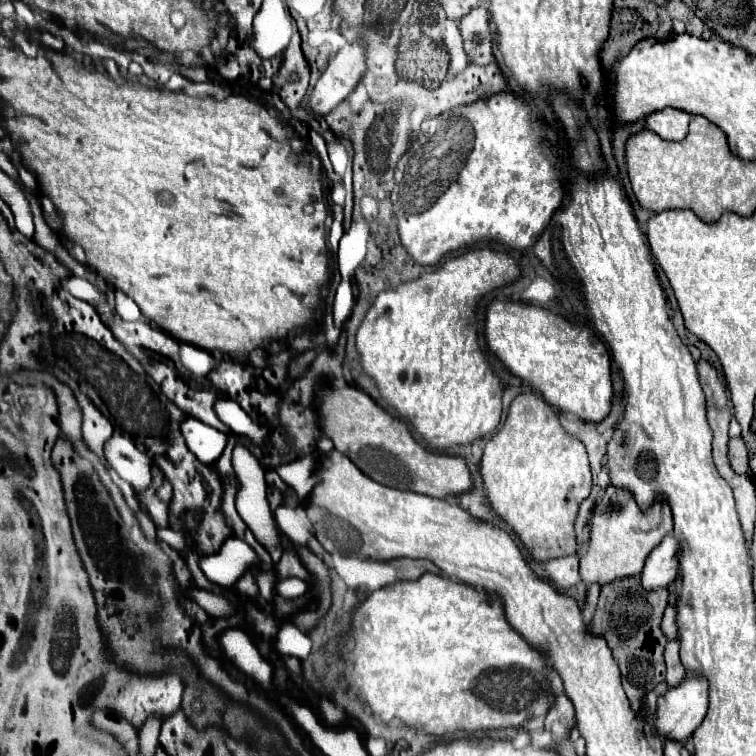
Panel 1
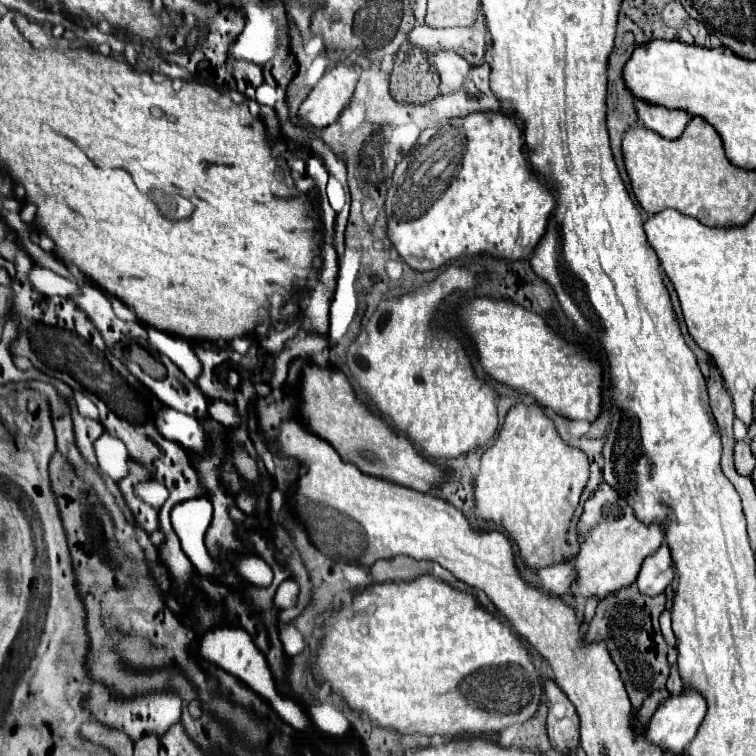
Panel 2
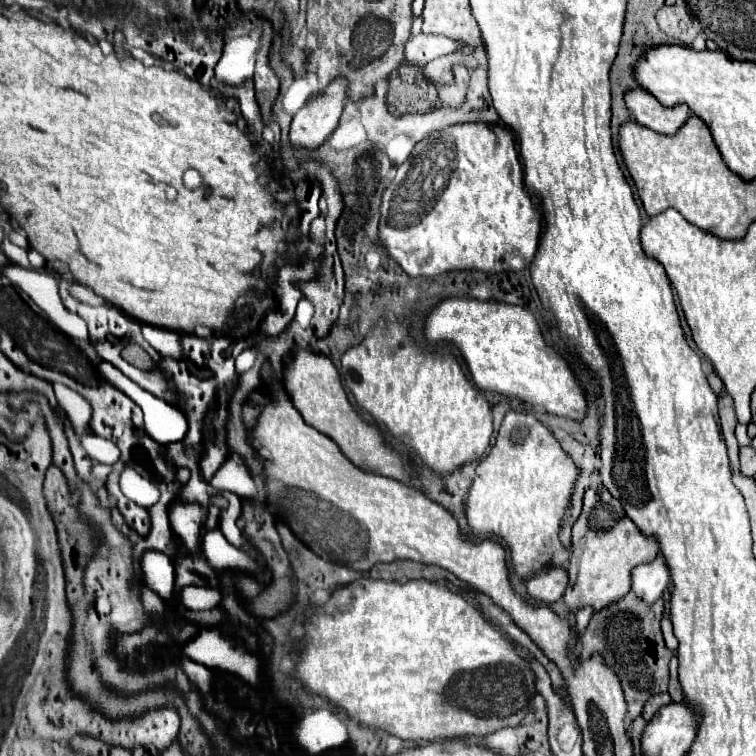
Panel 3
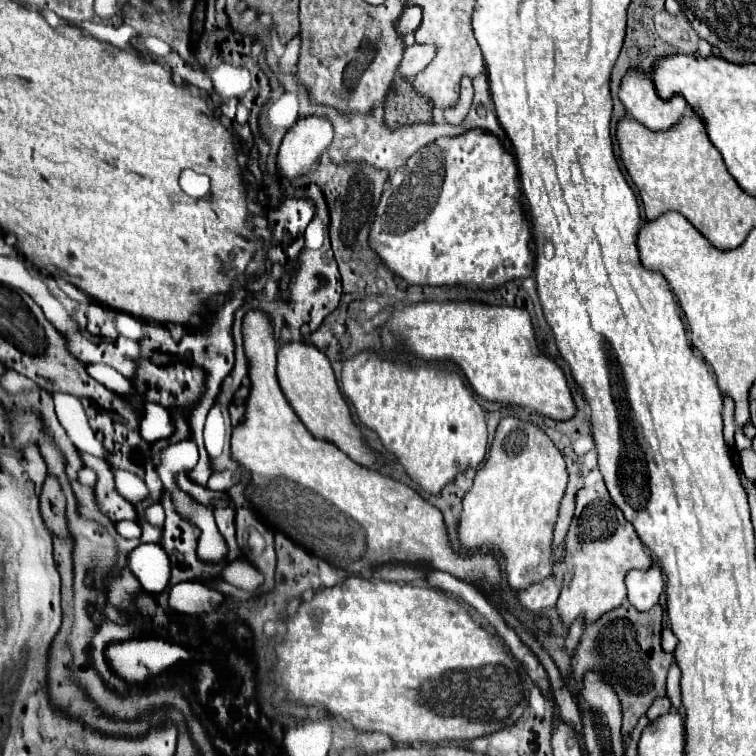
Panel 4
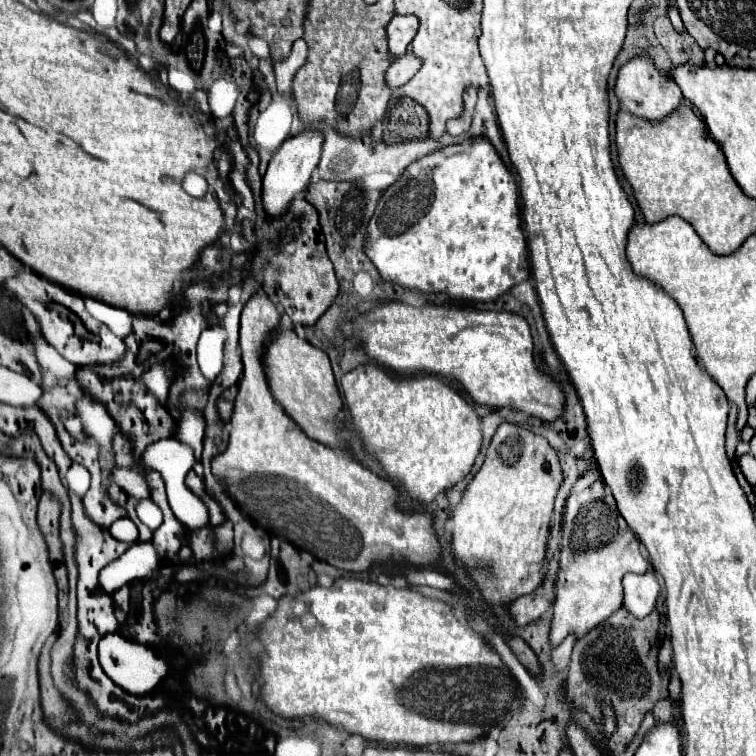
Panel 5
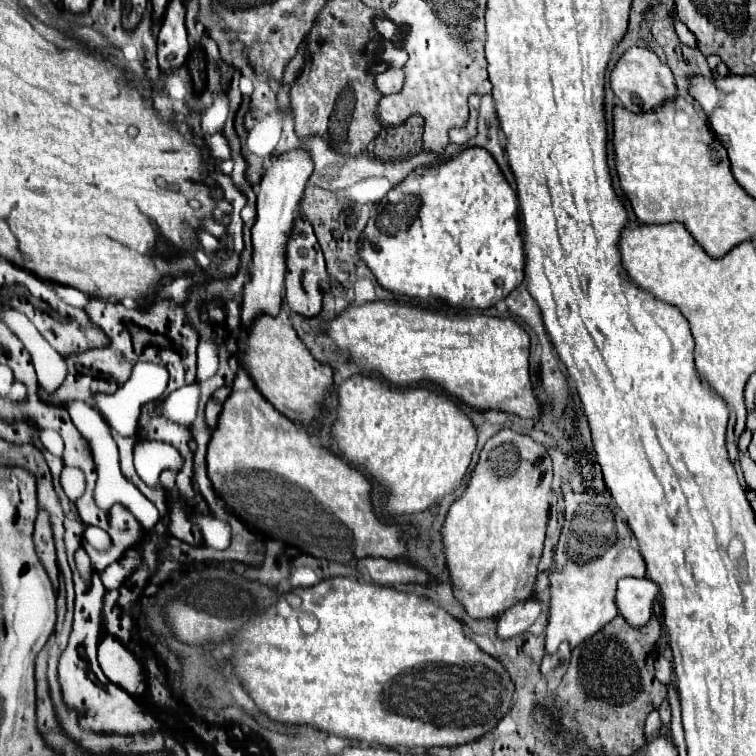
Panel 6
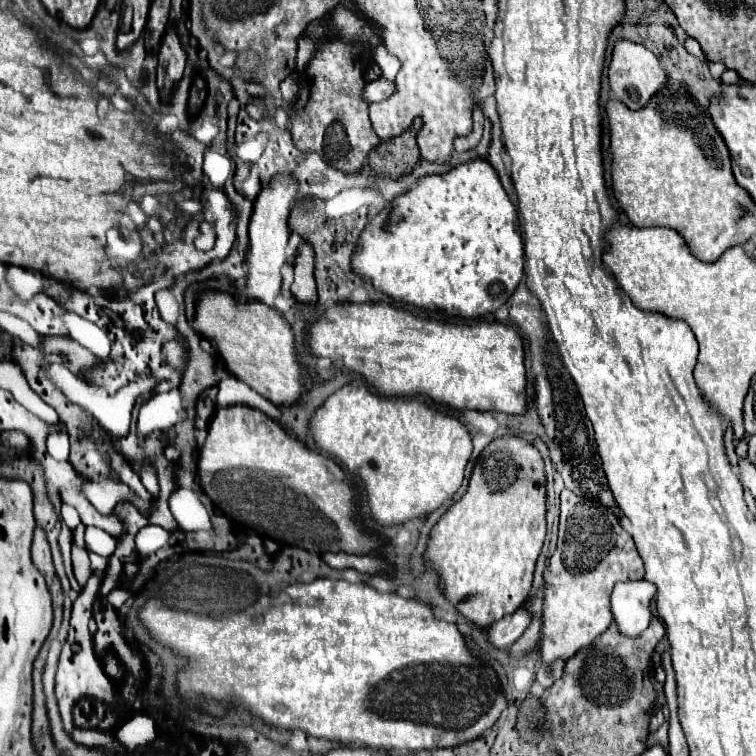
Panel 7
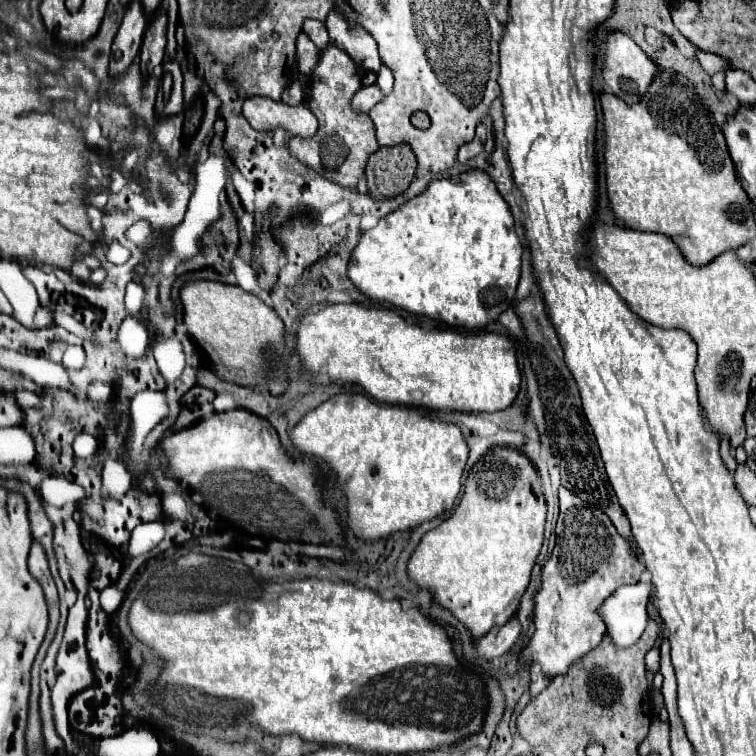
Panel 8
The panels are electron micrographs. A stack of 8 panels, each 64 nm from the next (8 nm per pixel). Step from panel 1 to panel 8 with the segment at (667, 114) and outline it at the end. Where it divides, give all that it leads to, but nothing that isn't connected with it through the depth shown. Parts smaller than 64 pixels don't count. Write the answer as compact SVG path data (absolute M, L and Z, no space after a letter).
M614 32L608 36L608 48L606 48L602 76L604 76L606 88L610 94L616 94L626 104L636 104L648 92L648 86L652 84L652 80L658 74L660 74L660 68L658 68L656 60L652 60L630 36L626 36L622 32Z

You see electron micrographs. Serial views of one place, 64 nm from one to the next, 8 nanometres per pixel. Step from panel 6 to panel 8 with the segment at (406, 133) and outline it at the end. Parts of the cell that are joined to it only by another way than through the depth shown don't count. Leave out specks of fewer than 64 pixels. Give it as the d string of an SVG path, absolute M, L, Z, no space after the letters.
M410 144L380 146L366 164L368 192L374 198L388 198L406 190L416 174L416 164Z

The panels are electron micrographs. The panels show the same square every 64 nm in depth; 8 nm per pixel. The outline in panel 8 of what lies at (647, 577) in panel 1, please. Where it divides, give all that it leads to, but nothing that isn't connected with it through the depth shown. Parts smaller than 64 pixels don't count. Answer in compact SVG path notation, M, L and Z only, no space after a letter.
M650 582L620 586L602 604L600 616L608 624L608 634L618 646L632 646L648 624L648 600L652 596Z

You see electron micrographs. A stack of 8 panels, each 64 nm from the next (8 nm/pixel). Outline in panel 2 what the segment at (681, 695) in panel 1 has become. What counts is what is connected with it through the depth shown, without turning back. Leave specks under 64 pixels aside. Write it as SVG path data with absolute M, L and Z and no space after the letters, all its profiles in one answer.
M684 688L684 692L668 696L660 702L656 714L648 724L646 736L654 744L662 746L662 750L682 754L694 740L698 726L704 720L704 714L704 696L694 688Z

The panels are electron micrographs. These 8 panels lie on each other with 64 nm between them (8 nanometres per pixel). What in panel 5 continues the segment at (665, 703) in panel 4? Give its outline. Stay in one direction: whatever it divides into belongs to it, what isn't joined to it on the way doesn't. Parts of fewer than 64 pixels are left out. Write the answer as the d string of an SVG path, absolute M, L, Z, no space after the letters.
M668 698L658 700L656 706L652 708L652 714L654 714L656 722L670 722L672 720L672 700L668 700Z

